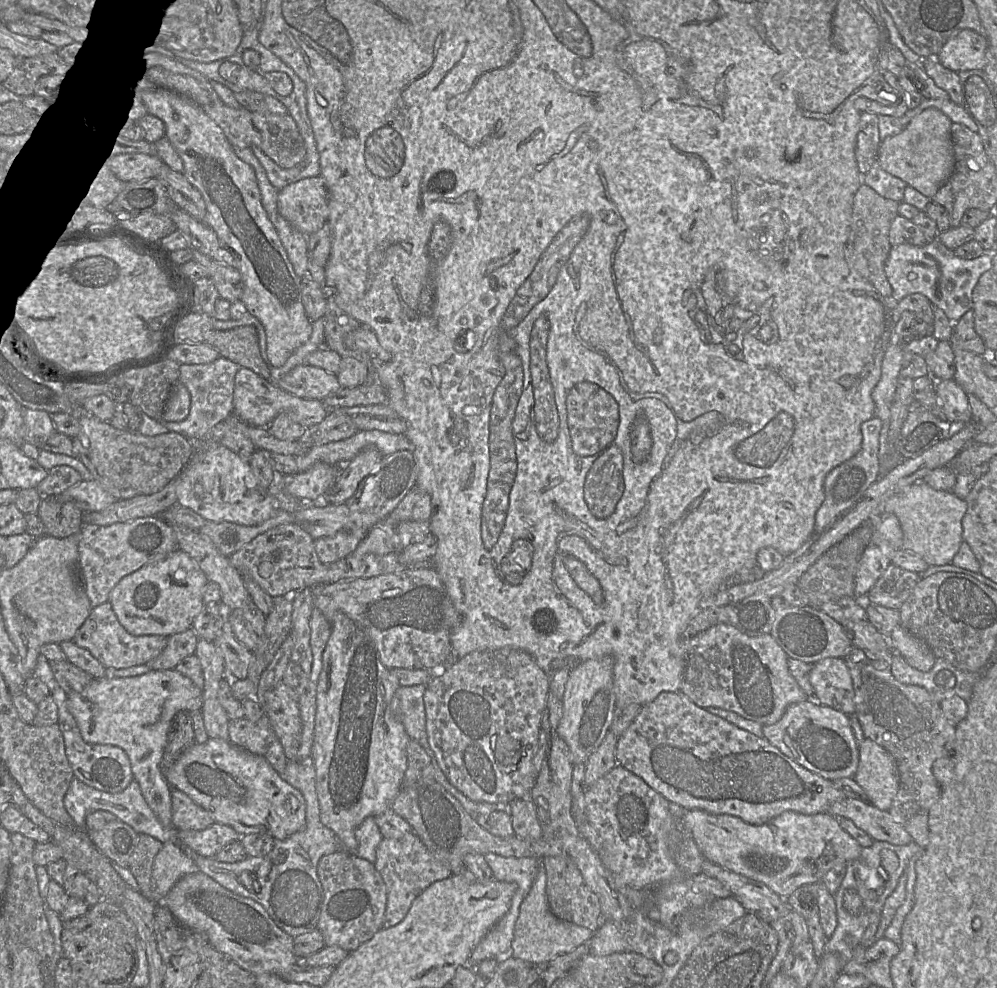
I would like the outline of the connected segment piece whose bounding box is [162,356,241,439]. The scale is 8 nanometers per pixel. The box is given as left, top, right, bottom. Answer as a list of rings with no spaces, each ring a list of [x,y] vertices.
[[[221,356],[208,364],[180,365],[179,382],[190,393],[190,411],[186,419],[181,422],[166,422],[162,420],[165,427],[170,432],[181,434],[186,438],[205,439],[213,427],[234,412],[235,376],[240,367],[237,363]]]

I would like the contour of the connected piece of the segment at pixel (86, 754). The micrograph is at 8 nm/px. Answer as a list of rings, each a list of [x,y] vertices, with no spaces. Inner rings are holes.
[[[42,654],[38,658],[34,675],[48,686],[50,695],[53,696],[58,706],[58,724],[62,731],[66,756],[73,770],[74,778],[100,791],[122,792],[134,780],[131,764],[125,751],[117,746],[88,744],[83,740],[78,724],[67,708],[68,695],[56,681],[50,662]]]

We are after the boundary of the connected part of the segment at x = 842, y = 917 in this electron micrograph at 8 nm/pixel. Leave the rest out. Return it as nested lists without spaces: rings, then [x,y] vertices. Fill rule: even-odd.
[[[873,841],[872,845],[862,848],[860,857],[855,861],[846,863],[846,873],[843,881],[833,895],[836,907],[837,925],[834,933],[826,940],[825,953],[839,953],[843,959],[849,960],[858,943],[857,936],[862,935],[869,923],[880,923],[882,909],[886,899],[897,887],[898,881],[910,862],[910,859],[922,849],[915,843],[895,846],[884,841]],[[856,890],[863,901],[863,910],[857,914],[851,914],[843,906],[843,897],[846,891]],[[846,936],[852,937],[852,942],[847,944]]]

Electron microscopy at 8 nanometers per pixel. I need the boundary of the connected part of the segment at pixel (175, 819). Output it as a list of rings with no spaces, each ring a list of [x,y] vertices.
[[[172,789],[172,824],[176,830],[200,831],[215,823],[215,820],[188,795]]]

